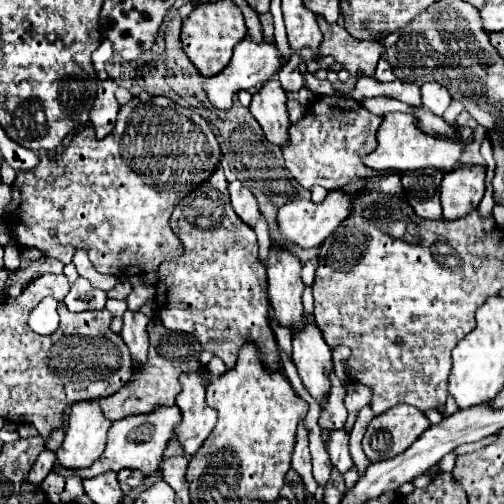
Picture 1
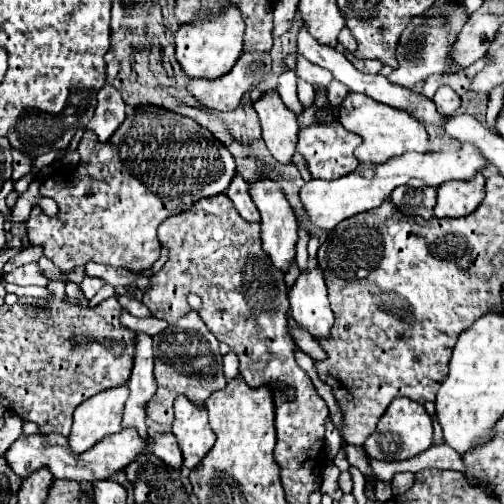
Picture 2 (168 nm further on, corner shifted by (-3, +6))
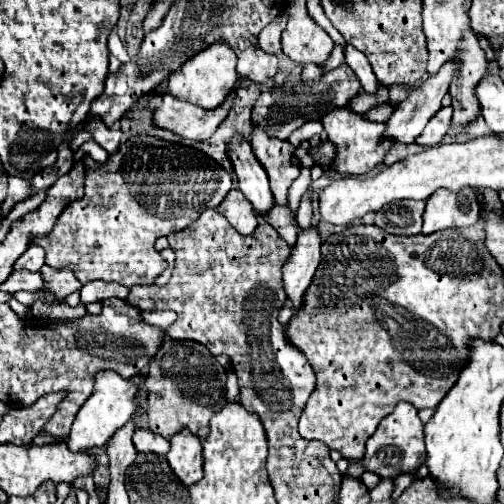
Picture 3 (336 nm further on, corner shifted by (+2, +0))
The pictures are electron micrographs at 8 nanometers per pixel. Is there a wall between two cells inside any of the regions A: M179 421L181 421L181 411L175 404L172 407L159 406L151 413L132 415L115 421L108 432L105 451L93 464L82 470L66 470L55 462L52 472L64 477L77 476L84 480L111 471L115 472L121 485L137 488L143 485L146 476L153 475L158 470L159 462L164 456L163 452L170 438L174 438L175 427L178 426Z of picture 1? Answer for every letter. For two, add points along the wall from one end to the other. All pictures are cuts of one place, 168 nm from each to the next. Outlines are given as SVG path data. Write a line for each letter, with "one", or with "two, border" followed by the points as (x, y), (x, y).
A: two, border (115, 473), (123, 468), (133, 468), (141, 470), (146, 475)

